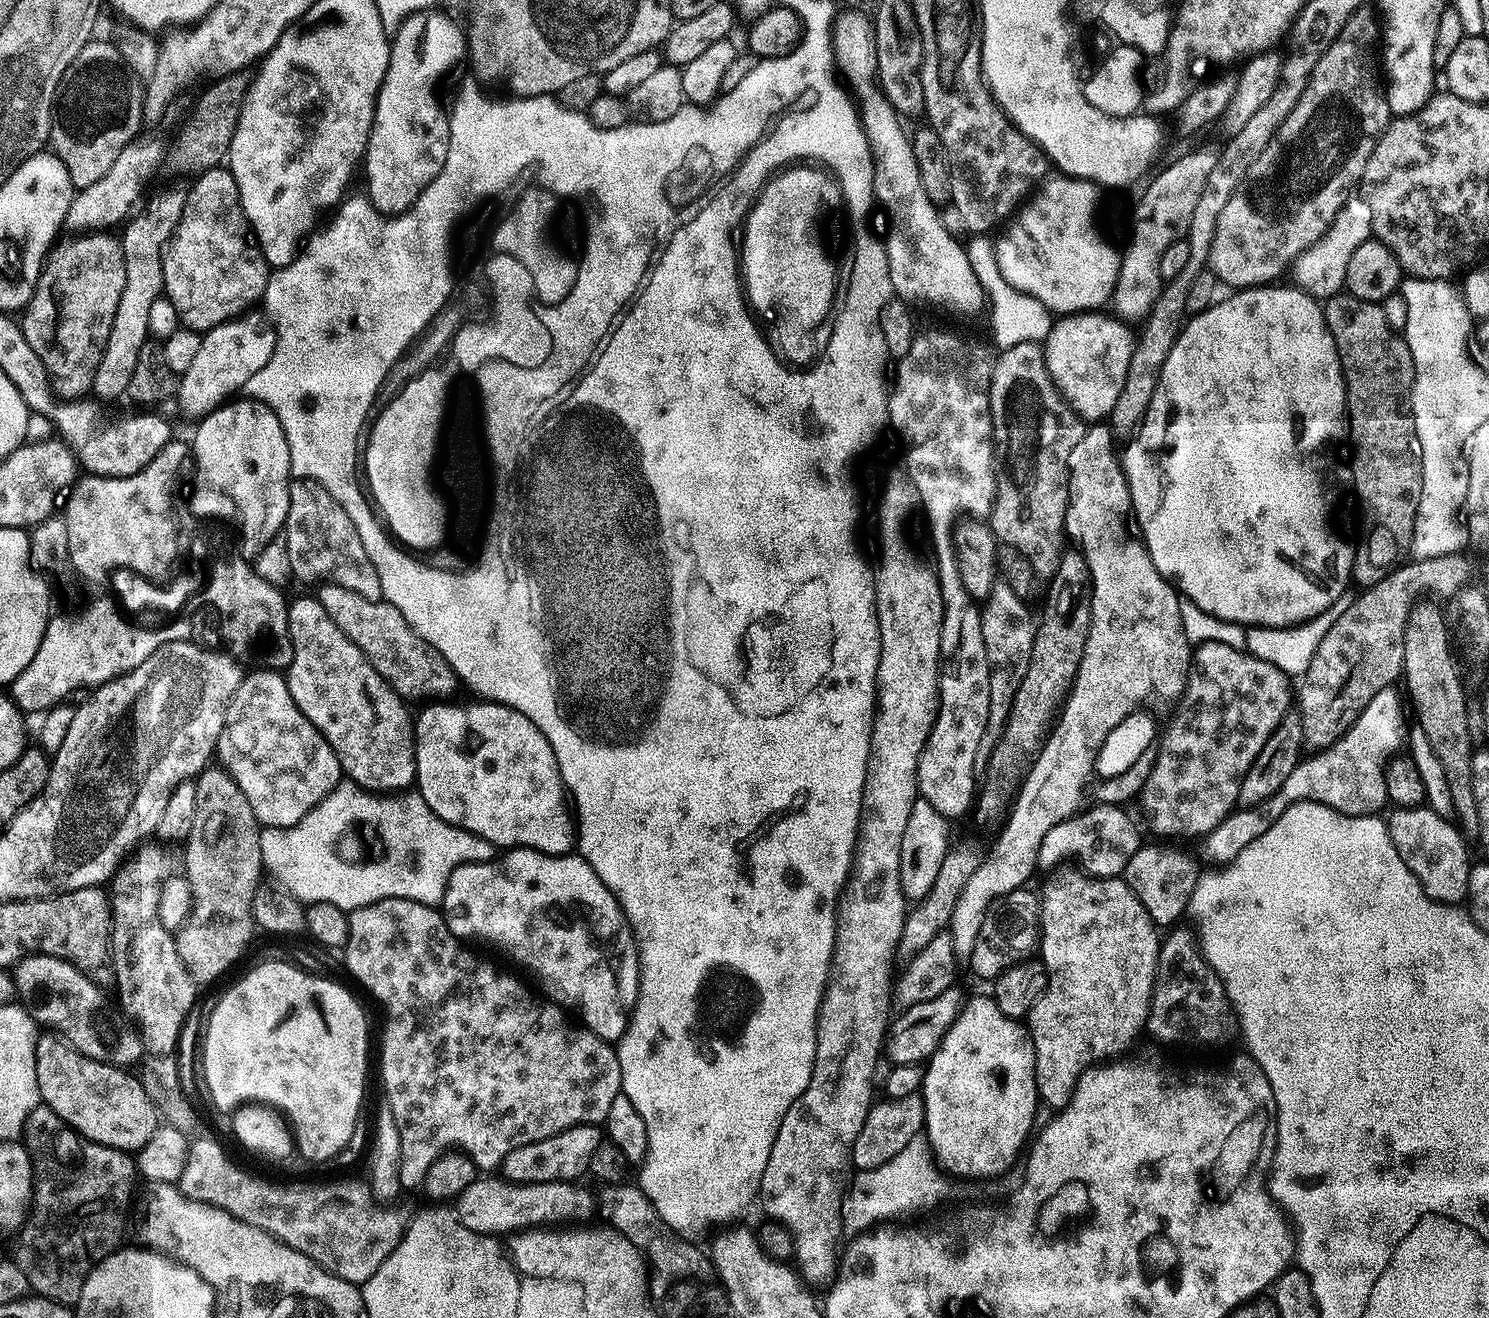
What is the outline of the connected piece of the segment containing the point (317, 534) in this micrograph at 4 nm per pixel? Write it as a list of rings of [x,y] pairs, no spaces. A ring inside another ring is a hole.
[[[296,478],[288,485],[287,504],[288,525],[282,528],[282,534],[286,538],[286,550],[290,550],[290,570],[293,577],[313,586],[321,582],[337,584],[354,594],[362,594],[362,598],[381,599],[382,582],[378,582],[378,570],[374,570],[374,562],[370,562],[370,554],[366,554],[366,546],[362,546],[362,538],[354,522],[350,520],[350,514],[342,510],[338,501],[316,481]]]

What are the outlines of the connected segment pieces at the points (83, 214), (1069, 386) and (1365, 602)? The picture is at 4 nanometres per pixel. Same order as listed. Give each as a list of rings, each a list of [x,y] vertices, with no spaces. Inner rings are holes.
[[[140,143],[129,144],[122,154],[118,154],[118,158],[114,158],[114,166],[110,166],[98,182],[90,182],[90,186],[79,189],[73,195],[70,210],[64,219],[65,229],[73,228],[76,234],[91,234],[97,230],[112,230],[115,224],[123,225],[129,219],[130,213],[141,203],[140,188],[147,186],[152,171],[162,162],[162,148],[156,144]]]
[[[1100,310],[1064,314],[1053,323],[1050,334],[1042,341],[1044,361],[1048,367],[1048,377],[1055,384],[1064,401],[1076,411],[1085,422],[1100,422],[1111,417],[1114,402],[1122,394],[1122,382],[1126,382],[1126,370],[1130,366],[1130,354],[1134,343],[1134,332],[1129,325],[1115,315],[1103,316]]]
[[[1463,555],[1443,556],[1430,560],[1413,559],[1391,569],[1378,583],[1365,587],[1356,597],[1349,610],[1326,631],[1326,636],[1318,644],[1310,659],[1309,668],[1299,677],[1298,711],[1302,724],[1304,743],[1312,750],[1329,748],[1338,737],[1344,736],[1348,727],[1366,710],[1370,698],[1378,690],[1391,688],[1401,679],[1404,671],[1404,631],[1408,614],[1417,599],[1416,592],[1448,592],[1455,594],[1469,583],[1468,564]]]

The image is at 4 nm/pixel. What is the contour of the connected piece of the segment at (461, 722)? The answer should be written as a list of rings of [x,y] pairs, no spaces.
[[[432,702],[417,715],[414,720],[414,739],[416,742],[416,782],[420,797],[442,818],[447,824],[458,826],[478,838],[482,838],[493,849],[507,850],[510,848],[533,848],[535,852],[545,852],[551,856],[567,856],[576,848],[578,829],[574,823],[573,813],[570,811],[569,801],[566,799],[564,779],[558,770],[558,758],[554,758],[554,750],[550,742],[546,742],[546,734],[526,718],[526,714],[518,714],[518,710],[505,708],[503,704],[491,702],[475,702],[476,704],[460,705],[456,702]]]

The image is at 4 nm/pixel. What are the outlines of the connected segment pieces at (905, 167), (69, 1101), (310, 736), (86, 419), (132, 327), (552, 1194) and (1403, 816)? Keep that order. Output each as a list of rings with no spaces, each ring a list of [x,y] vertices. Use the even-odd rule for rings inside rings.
[[[841,11],[832,25],[832,55],[835,67],[843,83],[854,93],[859,101],[860,124],[864,128],[864,140],[872,151],[872,195],[875,203],[884,207],[888,215],[888,240],[883,241],[888,255],[888,273],[893,293],[909,305],[929,304],[932,308],[941,308],[944,312],[953,312],[956,316],[976,316],[986,308],[986,293],[970,266],[965,245],[959,244],[948,233],[946,225],[940,221],[941,209],[926,194],[922,186],[922,176],[914,158],[914,150],[909,133],[904,133],[901,117],[897,115],[890,102],[884,96],[877,80],[878,54],[874,46],[872,17],[864,12]]]
[[[56,1034],[37,1035],[34,1062],[41,1101],[47,1104],[50,1110],[54,1110],[54,1114],[58,1114],[58,1118],[66,1121],[74,1131],[102,1146],[117,1148],[129,1154],[139,1152],[142,1146],[146,1146],[146,1142],[150,1142],[154,1130],[158,1127],[158,1111],[150,1095],[146,1094],[142,1080],[135,1075],[132,1077],[128,1073],[131,1071],[90,1058]]]
[[[252,670],[241,679],[226,710],[226,722],[216,743],[215,759],[229,772],[246,794],[250,810],[265,828],[289,828],[342,779],[340,763],[326,738],[298,710],[288,689],[288,681],[276,670]]]
[[[56,402],[52,420],[56,423],[59,439],[76,455],[76,463],[85,473],[94,476],[133,476],[173,439],[172,428],[160,416],[128,416],[113,424],[103,424],[88,402]]]
[[[183,191],[160,192],[123,225],[126,286],[122,298],[118,298],[118,314],[114,314],[114,326],[104,347],[104,357],[92,379],[92,392],[100,400],[116,400],[127,393],[134,366],[138,366],[138,354],[142,354],[142,346],[150,339],[150,306],[164,291],[164,250],[182,218],[184,198]]]
[[[477,1178],[460,1192],[454,1204],[460,1223],[482,1236],[515,1234],[559,1222],[582,1222],[592,1212],[594,1196],[583,1188],[583,1183],[555,1180],[541,1184],[513,1184],[507,1178],[499,1179]]]
[[[1427,806],[1418,808],[1397,808],[1391,809],[1392,813],[1386,816],[1388,833],[1406,866],[1418,878],[1422,890],[1432,900],[1443,904],[1460,904],[1468,894],[1468,848],[1464,845],[1465,837],[1459,827],[1449,817],[1440,816],[1436,811]]]

